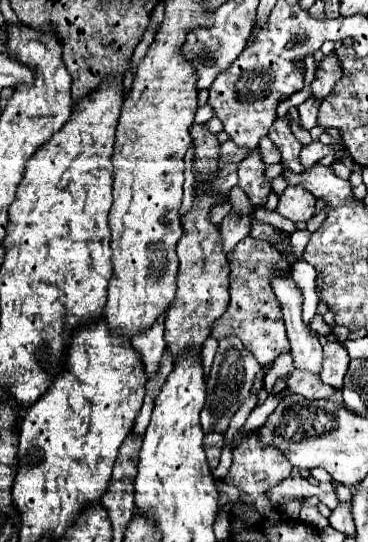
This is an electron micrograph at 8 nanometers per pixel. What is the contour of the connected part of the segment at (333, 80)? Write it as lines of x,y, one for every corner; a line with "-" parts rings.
332,51
330,55
324,55
324,59
318,63
316,67
316,77
312,81
312,95
316,99
324,99
334,85
340,81
342,77
342,67
340,67
340,59
336,55
336,51

